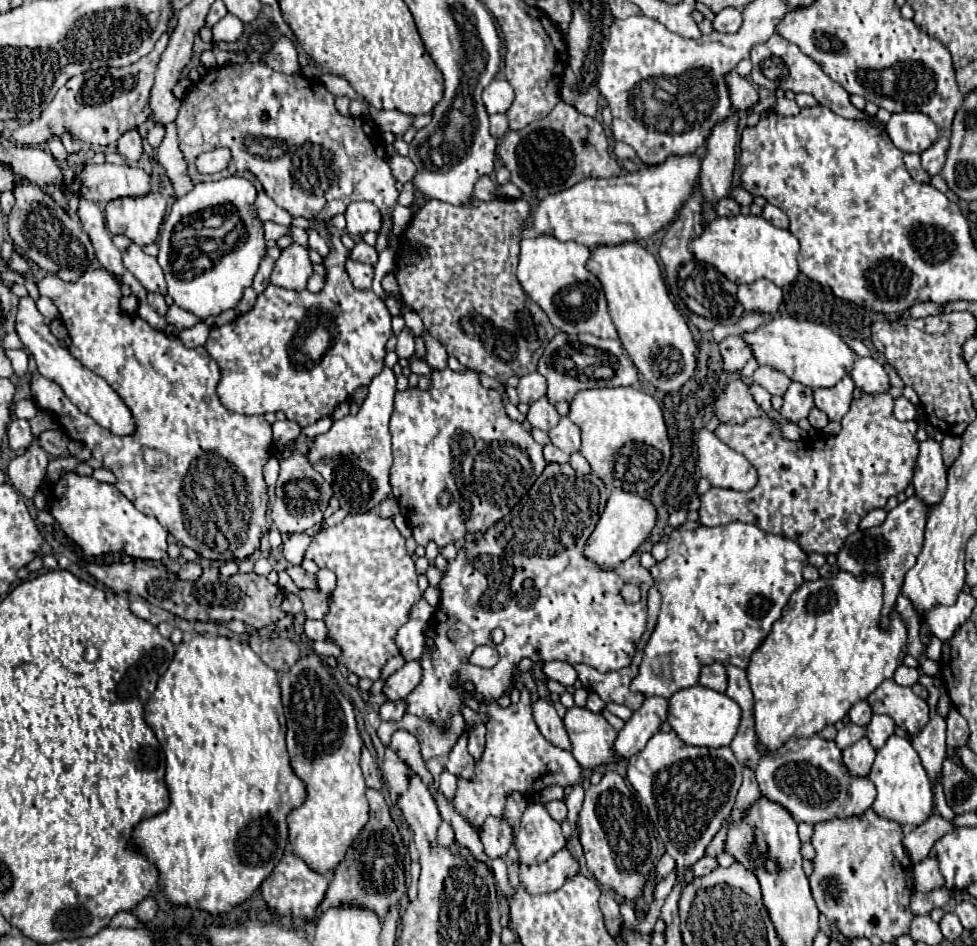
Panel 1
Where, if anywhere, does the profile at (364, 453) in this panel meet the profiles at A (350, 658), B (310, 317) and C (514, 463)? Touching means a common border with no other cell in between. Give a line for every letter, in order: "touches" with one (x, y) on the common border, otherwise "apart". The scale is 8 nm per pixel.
A: touches (360, 511)
B: touches (375, 376)
C: touches (391, 444)

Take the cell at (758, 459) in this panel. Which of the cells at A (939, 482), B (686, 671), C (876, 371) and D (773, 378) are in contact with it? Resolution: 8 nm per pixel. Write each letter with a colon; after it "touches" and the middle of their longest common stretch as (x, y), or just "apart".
A: touches (915, 462)
B: touches (762, 530)
C: touches (876, 393)
D: apart

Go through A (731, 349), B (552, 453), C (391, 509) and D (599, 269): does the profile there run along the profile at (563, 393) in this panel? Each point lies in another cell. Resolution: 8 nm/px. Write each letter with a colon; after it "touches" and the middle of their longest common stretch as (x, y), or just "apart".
A: apart
B: apart
C: apart
D: touches (629, 357)

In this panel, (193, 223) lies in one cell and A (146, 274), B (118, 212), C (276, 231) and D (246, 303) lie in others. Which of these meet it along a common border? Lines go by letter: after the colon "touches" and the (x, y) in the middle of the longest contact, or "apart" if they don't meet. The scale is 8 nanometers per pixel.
A: touches (163, 274)
B: touches (160, 227)
C: touches (263, 232)
D: touches (242, 296)

